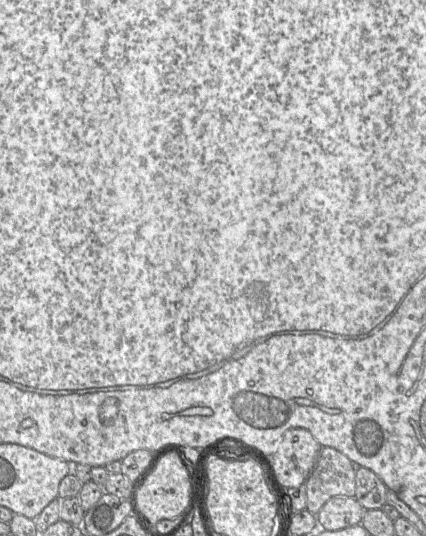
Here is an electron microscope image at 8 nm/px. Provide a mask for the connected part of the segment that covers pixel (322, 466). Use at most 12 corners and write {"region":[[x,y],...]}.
{"region":[[324,446],[304,485],[317,515],[334,496],[355,497],[356,465]]}

